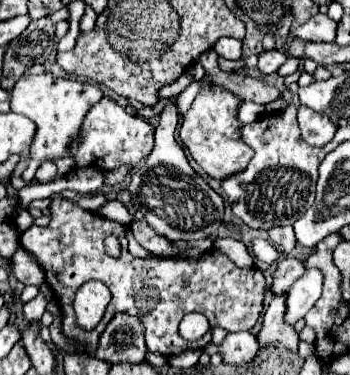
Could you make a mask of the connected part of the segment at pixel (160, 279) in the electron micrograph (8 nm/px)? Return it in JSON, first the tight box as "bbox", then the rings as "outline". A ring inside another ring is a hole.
{"bbox":[19,195,267,357],"outline":[[[55,195],[51,199],[51,205],[49,205],[49,217],[51,217],[49,225],[45,225],[45,227],[31,225],[27,231],[23,231],[19,243],[29,253],[33,253],[45,269],[45,281],[51,287],[51,291],[57,299],[57,305],[61,307],[61,315],[63,315],[61,317],[61,333],[65,333],[65,337],[69,337],[77,343],[83,343],[85,353],[89,353],[89,355],[95,353],[101,333],[105,331],[107,323],[117,313],[129,313],[129,315],[139,317],[143,327],[145,327],[145,345],[147,345],[147,349],[153,351],[153,353],[161,353],[165,357],[177,355],[185,349],[201,349],[211,341],[211,331],[207,331],[199,341],[187,341],[179,335],[179,321],[191,311],[203,313],[209,319],[211,329],[223,327],[227,331],[253,329],[259,315],[263,313],[263,299],[265,299],[265,291],[267,291],[267,283],[265,283],[263,273],[257,267],[251,267],[251,269],[237,267],[227,255],[223,255],[217,249],[211,249],[211,251],[203,253],[199,259],[179,259],[179,257],[169,257],[169,259],[167,257],[143,257],[141,259],[141,257],[133,257],[127,251],[127,237],[125,237],[127,227],[125,225],[121,225],[117,221],[109,221],[105,217],[99,217],[91,211],[83,211],[79,205],[75,205],[75,201],[69,201],[61,195]],[[109,233],[117,235],[119,241],[121,241],[123,253],[121,253],[119,259],[111,259],[103,249],[103,239]],[[87,279],[101,279],[111,291],[111,301],[107,305],[107,311],[101,319],[101,323],[93,331],[83,333],[83,329],[75,329],[75,315],[71,313],[71,297],[75,297],[75,291],[79,289],[79,285],[83,285]]]}

